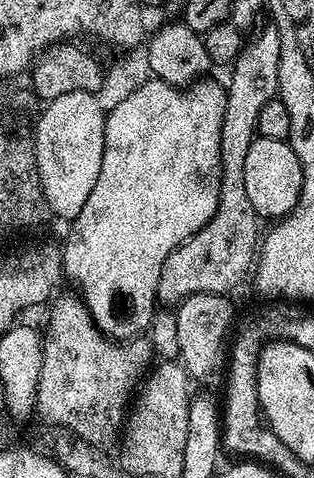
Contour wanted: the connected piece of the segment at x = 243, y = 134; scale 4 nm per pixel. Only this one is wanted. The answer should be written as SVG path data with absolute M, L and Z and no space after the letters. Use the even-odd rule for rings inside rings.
M268 23L265 24L264 30L261 28L259 32L255 34L256 38L249 40L241 49L240 54L236 56L236 60L232 62L230 66L230 72L232 72L232 78L226 81L226 88L228 91L228 98L226 99L226 115L222 119L222 135L220 136L220 194L218 195L218 207L216 208L216 214L203 225L200 230L195 233L188 241L184 241L170 256L166 259L166 263L162 267L162 279L158 279L158 291L156 292L157 302L163 303L168 307L175 307L184 301L190 295L198 295L199 293L219 293L221 295L231 294L231 289L236 289L244 280L249 280L250 274L254 269L254 262L258 256L258 242L262 237L262 225L261 218L256 216L254 207L250 203L249 197L246 195L246 151L250 151L250 143L258 135L256 128L258 127L258 115L262 112L262 107L266 107L266 103L270 103L278 93L280 84L278 83L278 63L280 62L280 56L282 55L282 39L280 38L280 32L276 30L275 25Z

